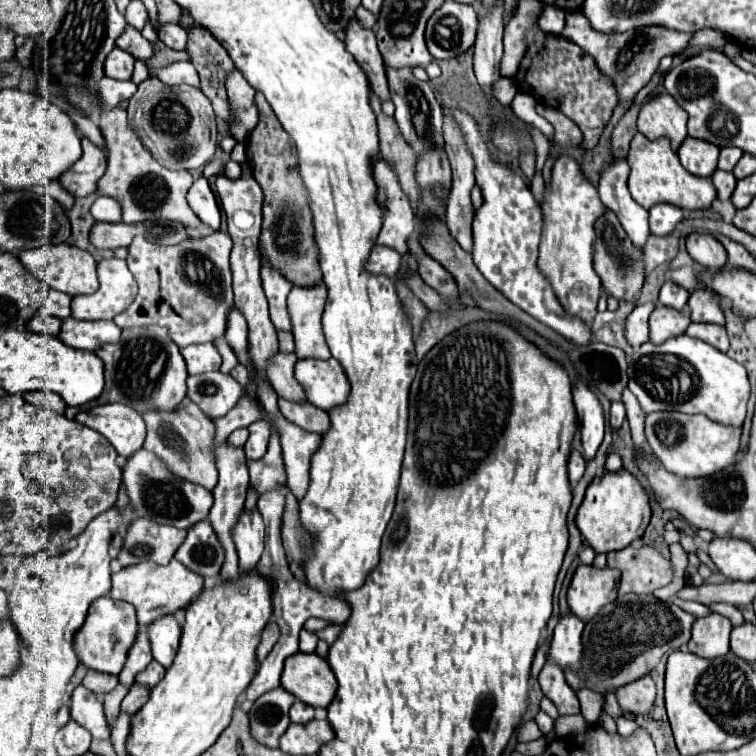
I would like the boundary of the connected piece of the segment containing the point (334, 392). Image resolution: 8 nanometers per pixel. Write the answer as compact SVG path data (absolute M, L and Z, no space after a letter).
M336 358L298 360L294 376L298 376L298 382L306 388L308 402L322 410L330 410L332 406L344 404L348 398L350 382Z

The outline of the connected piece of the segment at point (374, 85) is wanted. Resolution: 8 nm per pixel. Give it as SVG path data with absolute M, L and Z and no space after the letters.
M354 20L350 28L346 28L346 48L356 58L356 62L362 66L362 70L368 76L372 92L382 100L390 100L390 88L386 78L386 66L382 60L382 54L376 46L376 34L372 30L366 30Z

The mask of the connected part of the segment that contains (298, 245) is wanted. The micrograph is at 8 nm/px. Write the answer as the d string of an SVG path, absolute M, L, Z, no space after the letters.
M256 92L256 106L260 120L248 136L246 160L252 166L256 182L264 190L264 222L260 234L262 260L282 272L282 276L294 286L318 286L322 282L322 272L318 266L318 250L314 244L314 228L310 208L306 204L306 192L302 192L302 180L298 180L296 172L294 148L290 146L288 134L284 132L282 124L278 124L278 118L262 92Z

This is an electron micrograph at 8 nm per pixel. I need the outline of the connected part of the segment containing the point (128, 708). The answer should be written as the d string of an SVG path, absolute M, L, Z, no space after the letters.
M134 684L132 688L130 688L130 692L126 694L126 698L122 700L122 706L120 706L120 712L124 712L124 714L136 714L140 708L142 708L142 704L148 700L148 688L142 688L140 684Z

